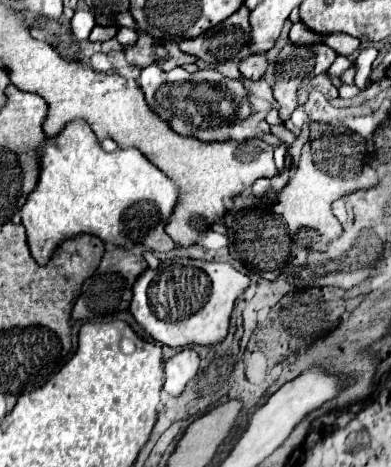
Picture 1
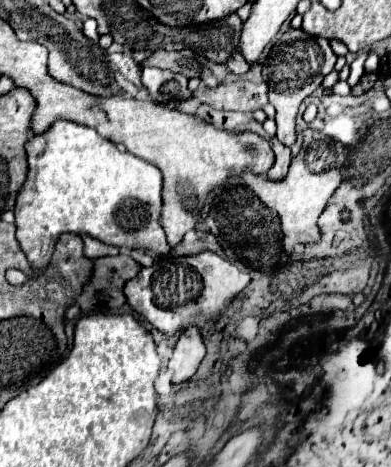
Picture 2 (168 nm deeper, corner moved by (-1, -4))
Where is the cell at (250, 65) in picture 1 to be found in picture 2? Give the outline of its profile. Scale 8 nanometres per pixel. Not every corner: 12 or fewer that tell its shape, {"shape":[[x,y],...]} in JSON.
{"shape":[[239,51],[227,59],[227,67],[235,75],[249,71],[249,63]]}

